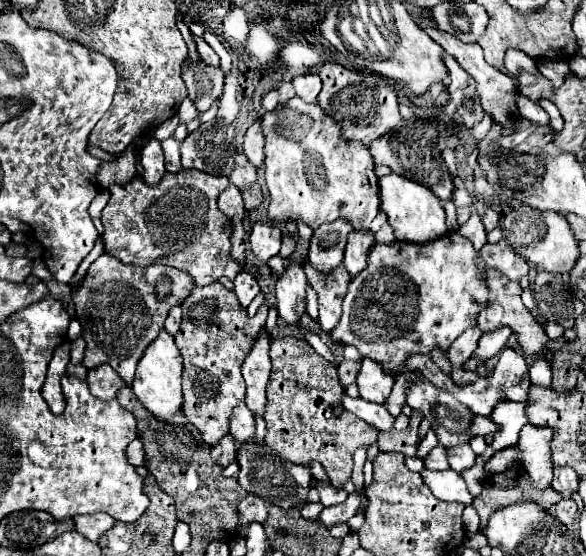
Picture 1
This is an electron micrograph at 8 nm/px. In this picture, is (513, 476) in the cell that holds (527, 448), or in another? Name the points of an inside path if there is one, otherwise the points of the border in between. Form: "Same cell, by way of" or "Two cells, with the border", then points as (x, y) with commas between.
Two cells, with the border (494, 476), (495, 474), (501, 474), (503, 470), (507, 470), (507, 467), (519, 463), (523, 465), (524, 473), (531, 477), (532, 484)

